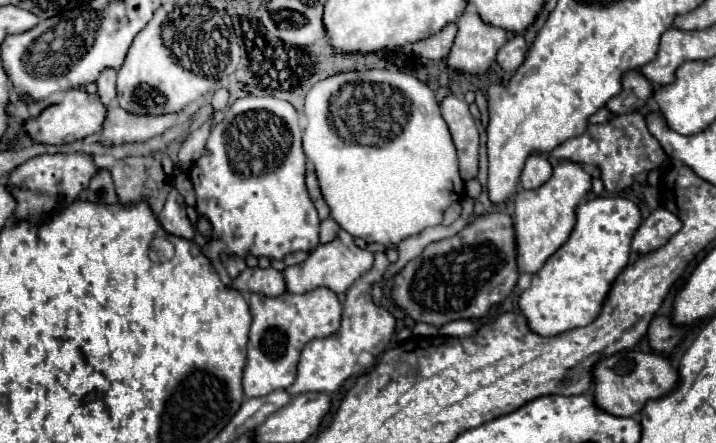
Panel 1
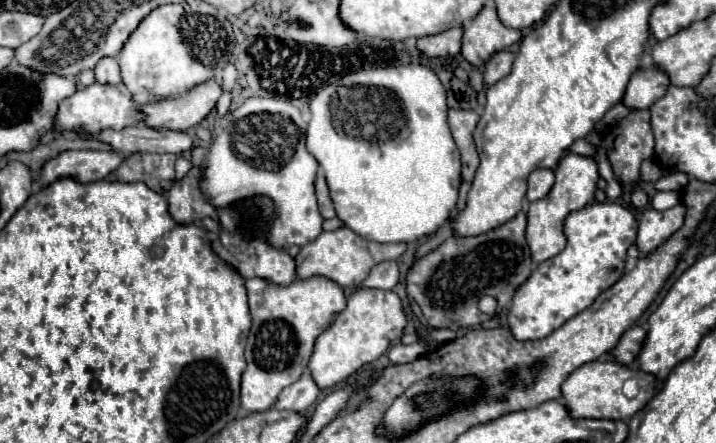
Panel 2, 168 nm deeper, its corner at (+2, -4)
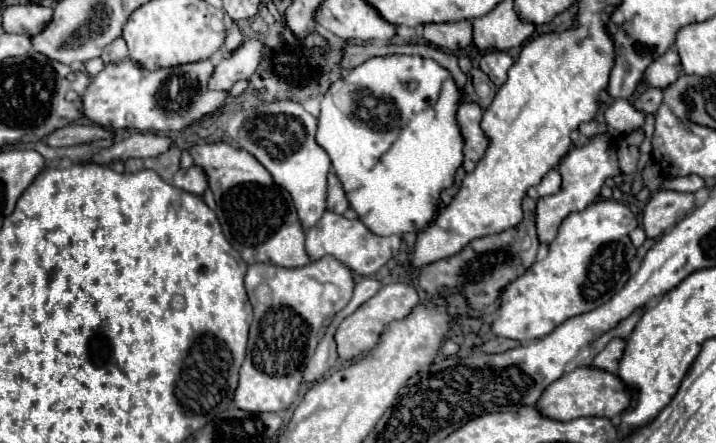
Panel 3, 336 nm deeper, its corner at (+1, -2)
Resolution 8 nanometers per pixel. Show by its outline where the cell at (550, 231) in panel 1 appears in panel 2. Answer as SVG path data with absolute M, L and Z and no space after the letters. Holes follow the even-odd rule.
M573 152L565 154L553 172L555 172L555 184L553 184L551 192L545 198L535 200L527 212L527 222L529 222L527 224L527 244L531 248L531 256L537 264L553 258L555 254L559 254L565 248L563 222L569 212L585 208L595 198L597 180L599 180L599 170L597 170L595 158L579 156Z

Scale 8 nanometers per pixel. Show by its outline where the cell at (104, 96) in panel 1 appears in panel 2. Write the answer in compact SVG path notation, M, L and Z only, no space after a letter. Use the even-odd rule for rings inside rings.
M105 56L97 62L95 66L95 78L99 84L119 84L121 74L119 74L119 64L115 58Z

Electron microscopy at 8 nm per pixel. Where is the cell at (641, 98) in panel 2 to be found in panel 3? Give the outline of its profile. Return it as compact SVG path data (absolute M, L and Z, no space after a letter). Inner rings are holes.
M672 46L666 54L662 54L662 58L654 60L644 74L644 82L650 88L660 88L664 90L666 86L670 86L672 82L676 82L680 76L680 58L676 54L676 48Z

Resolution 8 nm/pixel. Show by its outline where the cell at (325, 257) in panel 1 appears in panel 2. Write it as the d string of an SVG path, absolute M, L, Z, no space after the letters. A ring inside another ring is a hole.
M341 226L337 230L331 232L321 232L313 242L305 244L299 254L295 256L297 260L297 276L305 278L305 276L329 276L331 280L337 280L337 284L341 284L343 288L347 286L359 286L369 270L383 262L383 260L397 260L401 254L405 252L405 244L379 244L379 242L369 242L365 238L361 238L359 234L355 234L351 228Z

